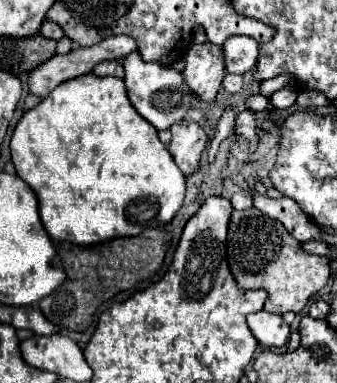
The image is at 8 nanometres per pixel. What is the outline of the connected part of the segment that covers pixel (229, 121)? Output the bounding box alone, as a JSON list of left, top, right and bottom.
[211,106,235,150]

